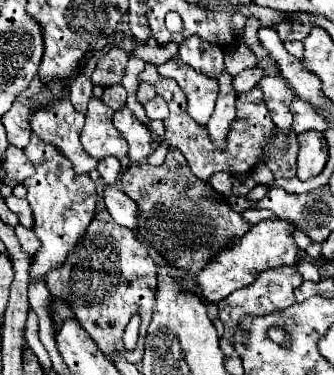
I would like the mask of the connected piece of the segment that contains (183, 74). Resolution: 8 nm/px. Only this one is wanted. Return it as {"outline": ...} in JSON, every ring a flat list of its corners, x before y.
{"outline":[[173,56,169,62,161,64,159,72,163,72,163,76,177,80,177,84,183,88,187,96,189,116,199,124,207,124,215,110,215,100,219,92,217,80,183,64,179,56]]}

